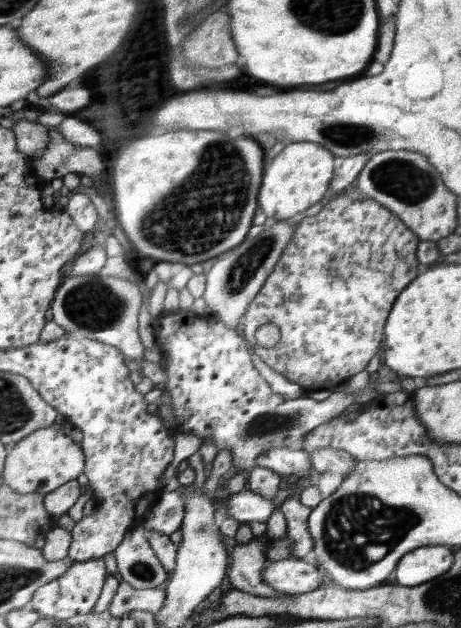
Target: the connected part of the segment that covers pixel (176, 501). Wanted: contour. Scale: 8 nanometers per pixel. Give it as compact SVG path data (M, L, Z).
M179 491L164 493L148 514L144 529L146 532L160 532L170 535L181 529L185 515L185 503Z

